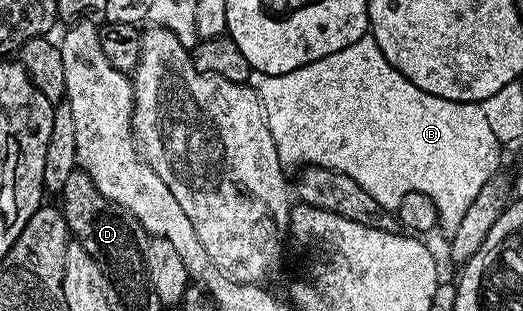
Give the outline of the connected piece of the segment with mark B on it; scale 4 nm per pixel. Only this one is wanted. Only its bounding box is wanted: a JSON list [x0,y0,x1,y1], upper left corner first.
[255,34,503,234]

